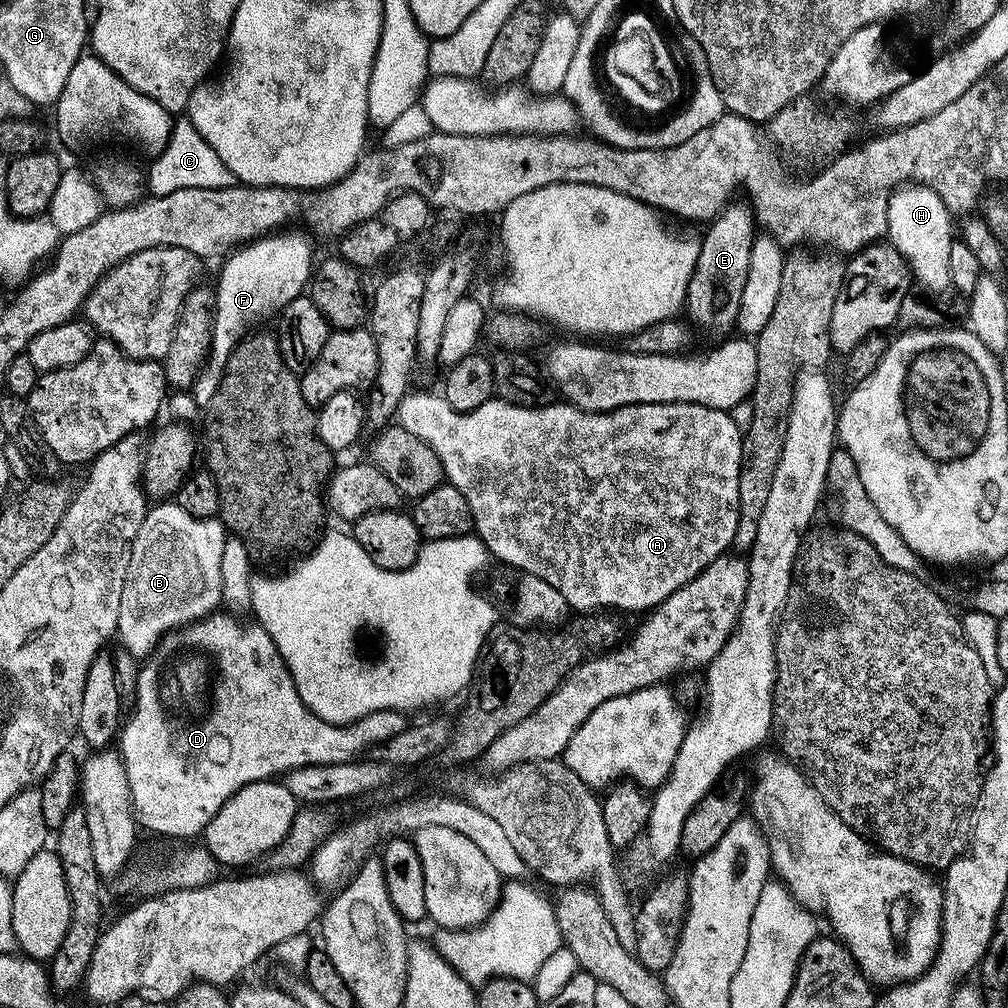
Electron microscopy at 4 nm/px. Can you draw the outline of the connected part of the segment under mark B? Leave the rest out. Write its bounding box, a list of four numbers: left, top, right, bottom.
[116,502,226,658]

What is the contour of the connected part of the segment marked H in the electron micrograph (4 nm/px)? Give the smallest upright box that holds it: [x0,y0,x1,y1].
[887,182,952,294]

